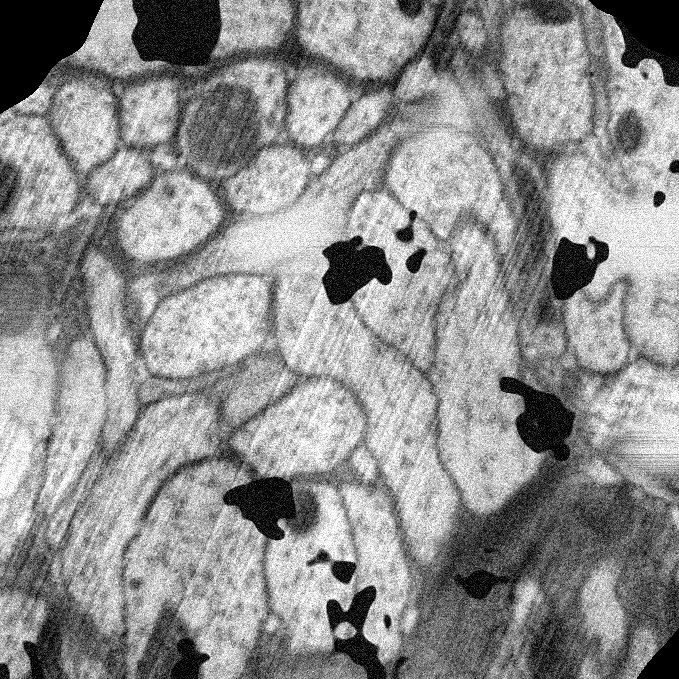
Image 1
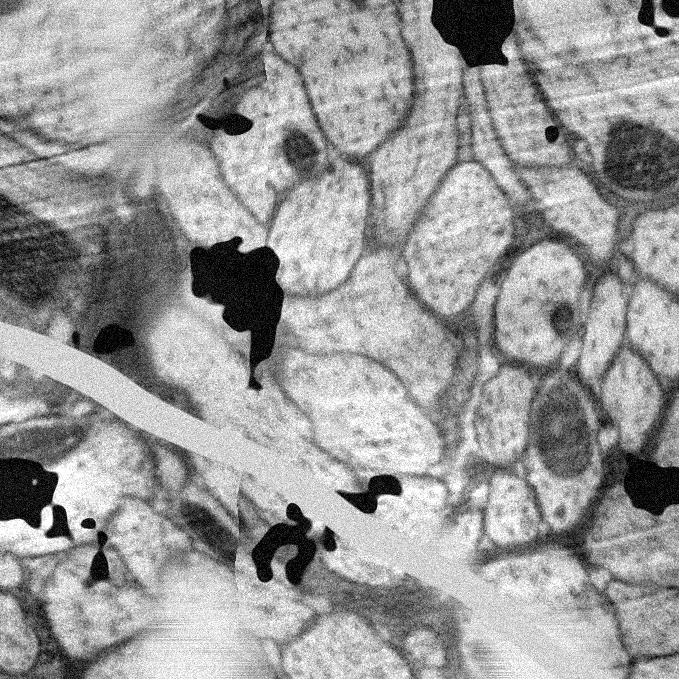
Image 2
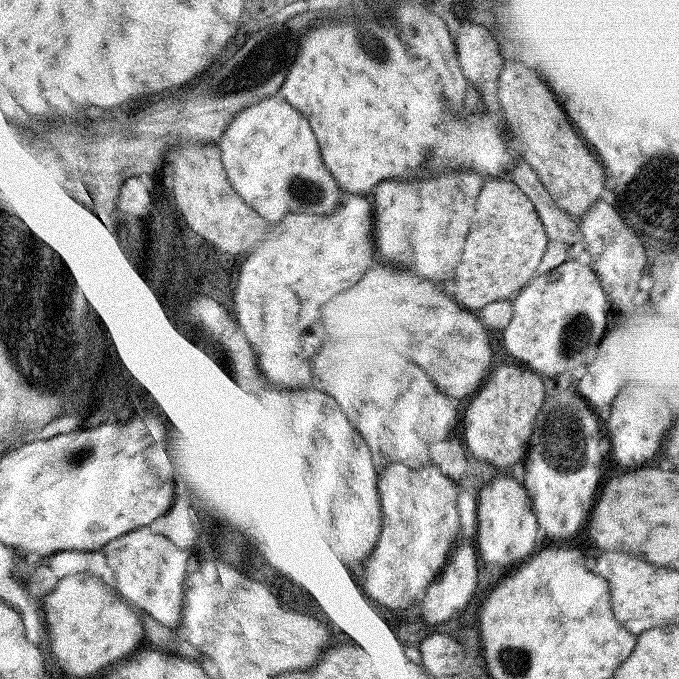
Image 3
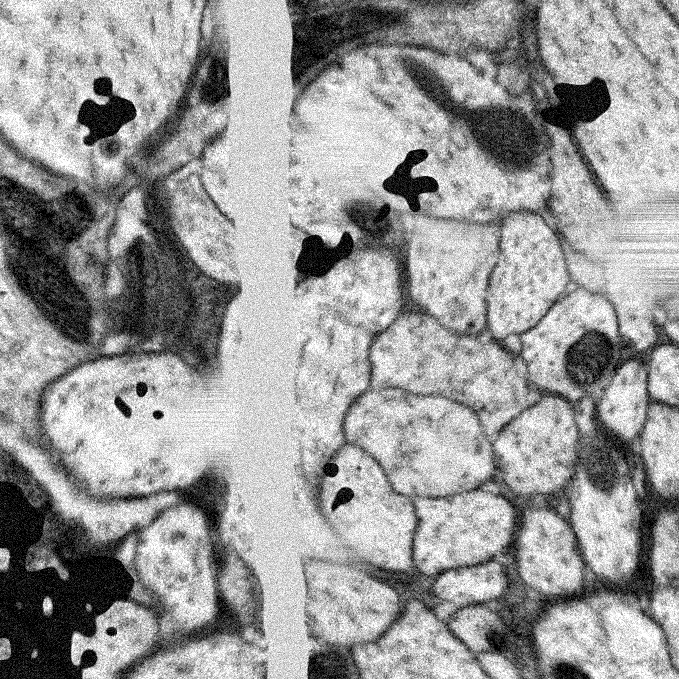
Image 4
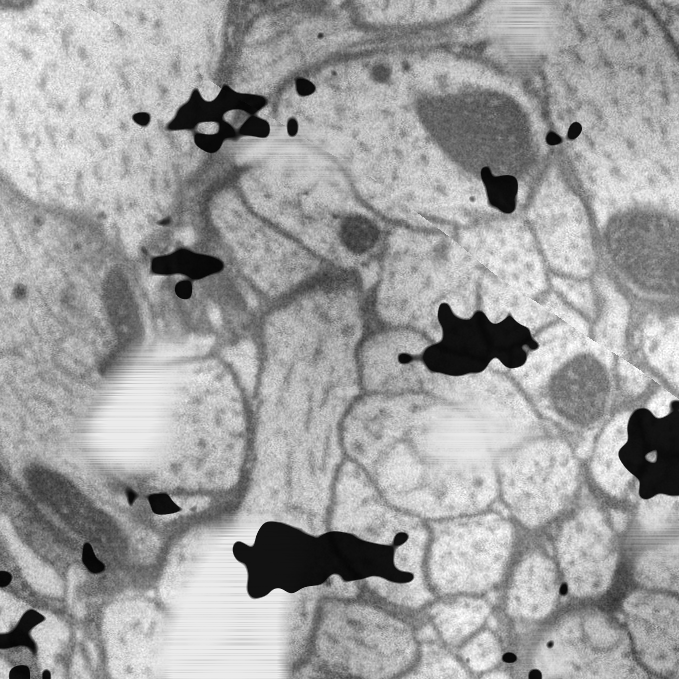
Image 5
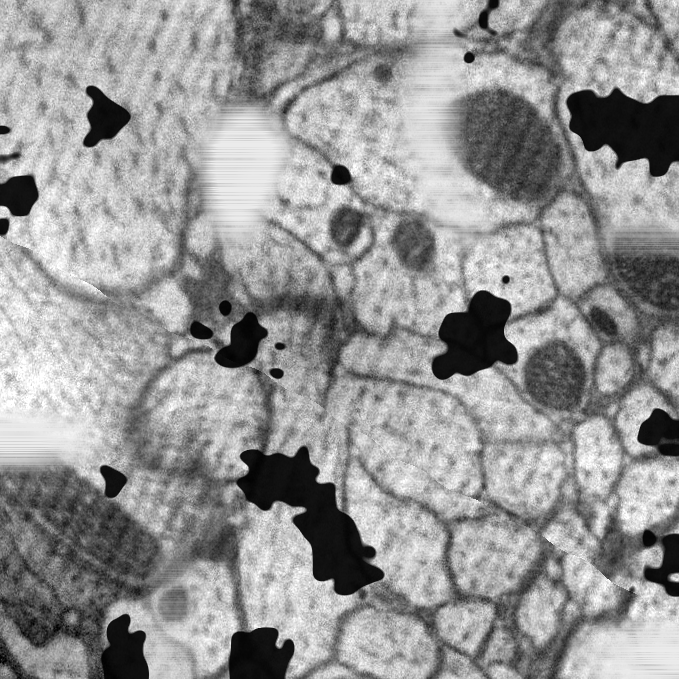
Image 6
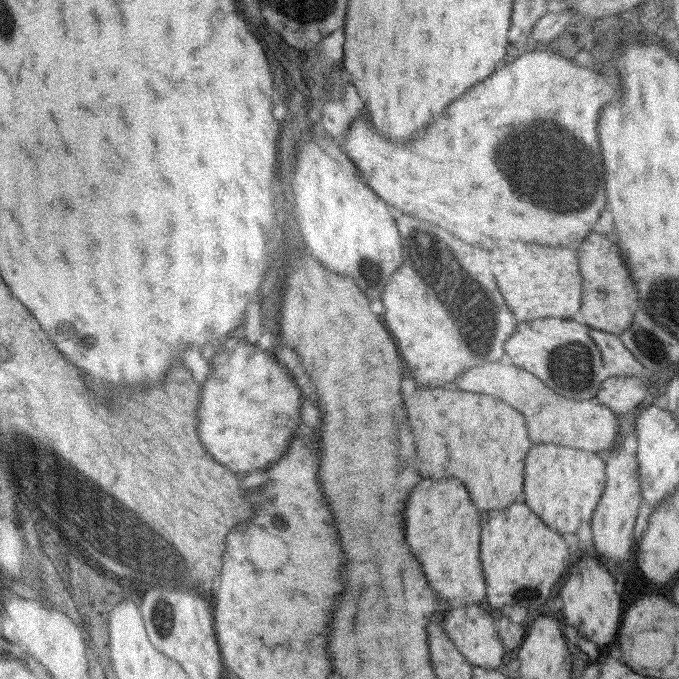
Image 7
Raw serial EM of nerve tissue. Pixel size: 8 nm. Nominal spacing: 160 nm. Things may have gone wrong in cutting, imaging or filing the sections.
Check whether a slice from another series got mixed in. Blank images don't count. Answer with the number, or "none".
none

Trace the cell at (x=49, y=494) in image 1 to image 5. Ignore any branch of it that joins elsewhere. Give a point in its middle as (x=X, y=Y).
(x=563, y=225)

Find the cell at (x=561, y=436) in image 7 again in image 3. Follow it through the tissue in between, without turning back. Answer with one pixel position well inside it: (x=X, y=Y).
(x=399, y=309)

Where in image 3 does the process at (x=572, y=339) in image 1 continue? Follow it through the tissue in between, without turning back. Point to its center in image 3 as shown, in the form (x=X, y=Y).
(x=150, y=573)

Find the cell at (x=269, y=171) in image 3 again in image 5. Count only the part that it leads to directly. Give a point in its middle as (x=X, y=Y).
(x=306, y=193)

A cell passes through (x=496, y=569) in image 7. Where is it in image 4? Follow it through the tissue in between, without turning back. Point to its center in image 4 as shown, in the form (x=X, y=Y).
(x=458, y=530)

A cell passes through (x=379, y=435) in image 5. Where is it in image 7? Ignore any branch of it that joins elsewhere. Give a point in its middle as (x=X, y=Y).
(x=490, y=444)

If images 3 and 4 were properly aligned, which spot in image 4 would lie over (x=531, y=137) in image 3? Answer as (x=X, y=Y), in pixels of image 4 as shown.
(x=538, y=157)

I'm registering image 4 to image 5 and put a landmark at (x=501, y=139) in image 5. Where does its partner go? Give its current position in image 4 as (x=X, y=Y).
(x=535, y=146)

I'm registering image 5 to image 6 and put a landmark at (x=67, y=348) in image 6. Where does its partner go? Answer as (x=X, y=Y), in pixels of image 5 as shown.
(x=66, y=349)

